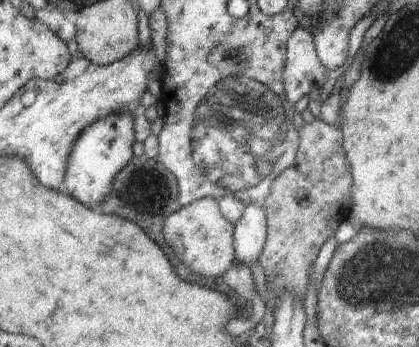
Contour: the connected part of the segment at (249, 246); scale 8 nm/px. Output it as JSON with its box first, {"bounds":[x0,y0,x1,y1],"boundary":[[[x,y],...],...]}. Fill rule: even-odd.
{"bounds":[234,204,269,267],"boundary":[[[249,204],[244,216],[238,221],[234,239],[236,261],[251,267],[260,261],[260,255],[268,240],[269,215],[265,206]]]}

